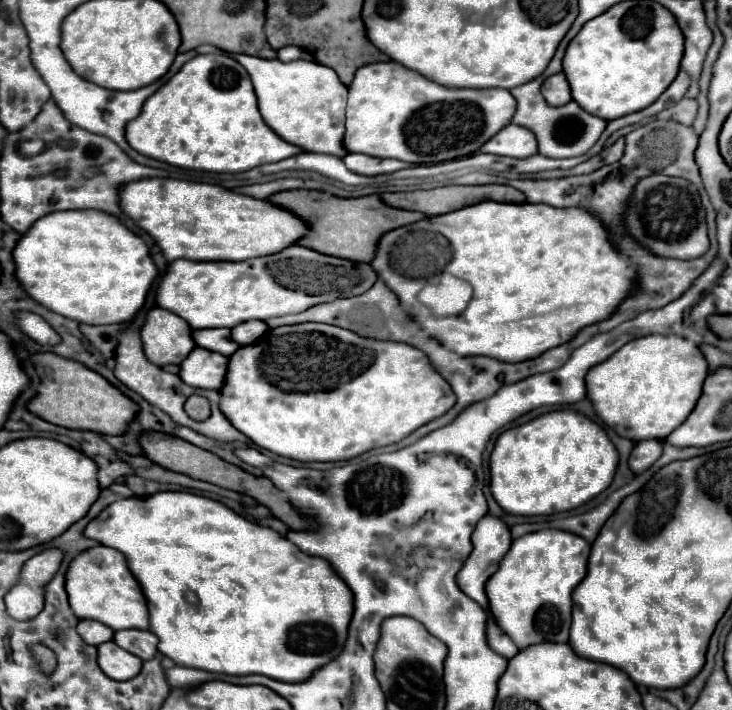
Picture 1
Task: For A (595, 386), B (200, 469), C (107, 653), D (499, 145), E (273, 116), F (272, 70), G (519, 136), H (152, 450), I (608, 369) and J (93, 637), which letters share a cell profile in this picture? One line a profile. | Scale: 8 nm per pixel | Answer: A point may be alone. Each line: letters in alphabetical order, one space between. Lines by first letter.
A I
B H
C
D G
E F
J

